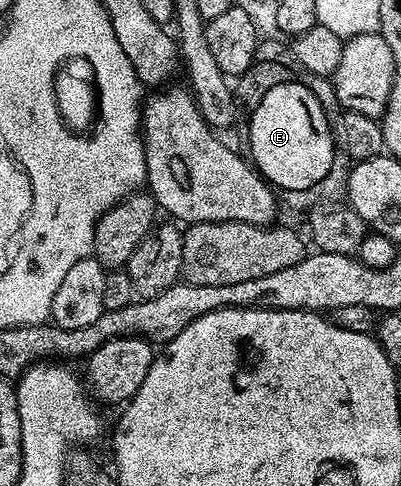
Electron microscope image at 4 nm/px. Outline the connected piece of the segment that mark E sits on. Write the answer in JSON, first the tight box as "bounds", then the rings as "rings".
{"bounds":[249,79,337,189],"rings":[[[298,79],[265,91],[265,99],[257,103],[249,124],[250,160],[275,189],[311,187],[328,174],[337,150],[337,141],[334,136],[331,138],[331,125],[327,122],[327,113],[318,95]]]}

